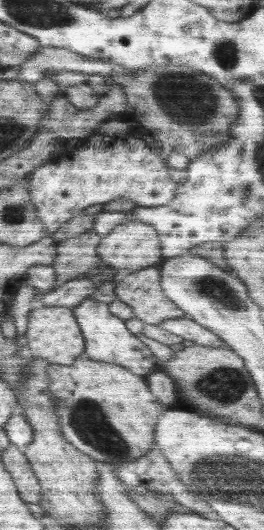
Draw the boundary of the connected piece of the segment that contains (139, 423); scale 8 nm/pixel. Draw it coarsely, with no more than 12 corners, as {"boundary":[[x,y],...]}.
{"boundary":[[84,355],[47,372],[61,432],[115,467],[164,407],[145,376]]}

